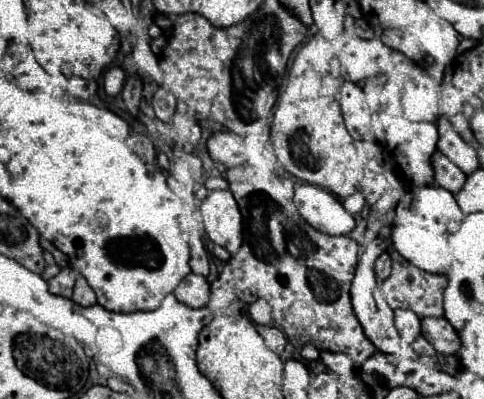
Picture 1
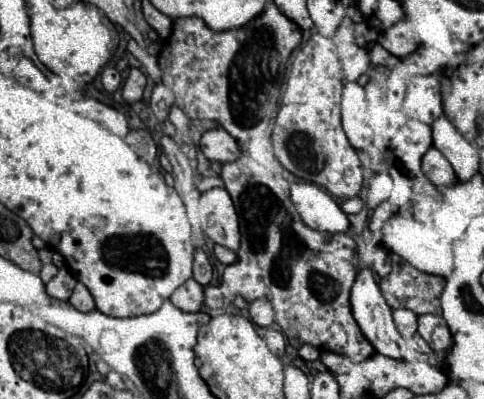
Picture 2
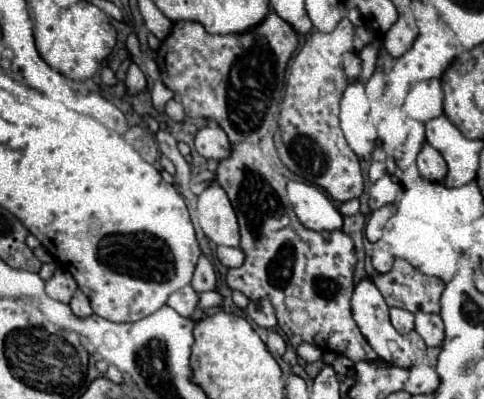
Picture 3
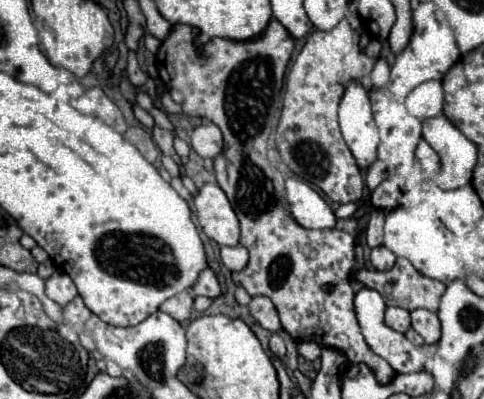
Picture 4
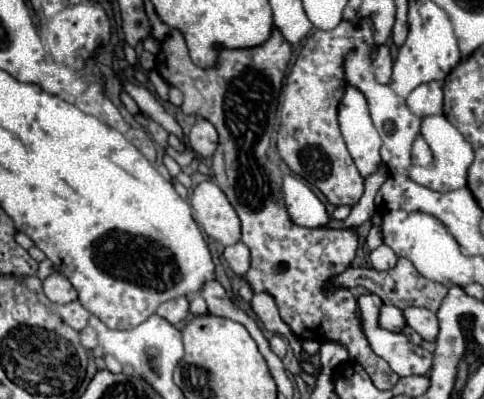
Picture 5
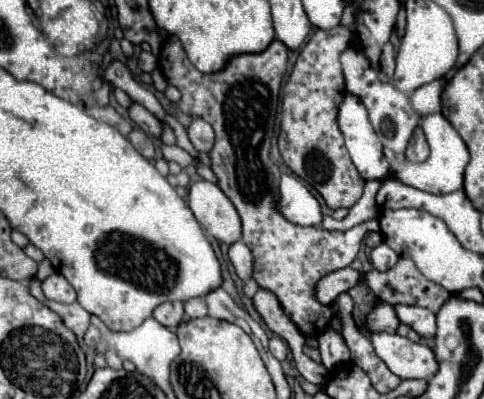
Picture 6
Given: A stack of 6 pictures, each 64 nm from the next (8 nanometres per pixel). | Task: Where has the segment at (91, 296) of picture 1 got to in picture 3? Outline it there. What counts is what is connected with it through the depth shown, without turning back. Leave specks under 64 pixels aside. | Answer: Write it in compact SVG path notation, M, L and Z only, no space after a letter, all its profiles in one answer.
M76 290L76 294L72 296L70 308L72 308L72 314L74 314L74 316L80 316L80 318L92 316L92 308L90 308L90 304L88 304L88 298L86 298L80 290Z

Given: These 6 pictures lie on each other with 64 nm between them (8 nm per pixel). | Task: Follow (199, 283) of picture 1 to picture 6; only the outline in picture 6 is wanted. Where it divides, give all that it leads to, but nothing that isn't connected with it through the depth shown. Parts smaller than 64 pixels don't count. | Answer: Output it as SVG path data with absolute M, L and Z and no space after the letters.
M164 302L160 304L152 314L160 324L164 324L168 330L176 330L176 326L184 320L184 304L182 302Z

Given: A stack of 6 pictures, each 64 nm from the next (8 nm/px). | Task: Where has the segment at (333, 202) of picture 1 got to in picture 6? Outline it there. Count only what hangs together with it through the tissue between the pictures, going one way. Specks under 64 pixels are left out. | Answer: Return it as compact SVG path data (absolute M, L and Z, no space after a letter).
M282 174L278 210L292 224L316 226L322 222L318 200L308 192L308 188L300 178L290 174Z

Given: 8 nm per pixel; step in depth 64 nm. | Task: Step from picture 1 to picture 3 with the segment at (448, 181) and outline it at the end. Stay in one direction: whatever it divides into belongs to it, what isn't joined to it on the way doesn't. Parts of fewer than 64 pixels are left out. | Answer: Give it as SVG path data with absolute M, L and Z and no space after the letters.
M424 142L424 148L418 154L418 170L422 176L432 178L440 182L446 176L446 162L438 150L434 150L428 142Z

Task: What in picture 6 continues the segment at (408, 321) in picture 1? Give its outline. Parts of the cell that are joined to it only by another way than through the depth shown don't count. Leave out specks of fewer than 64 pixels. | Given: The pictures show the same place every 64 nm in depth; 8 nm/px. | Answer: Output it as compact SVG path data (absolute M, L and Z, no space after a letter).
M380 302L374 310L370 310L362 322L362 326L372 334L372 332L396 332L398 328L398 318L392 310L390 304L386 302Z

